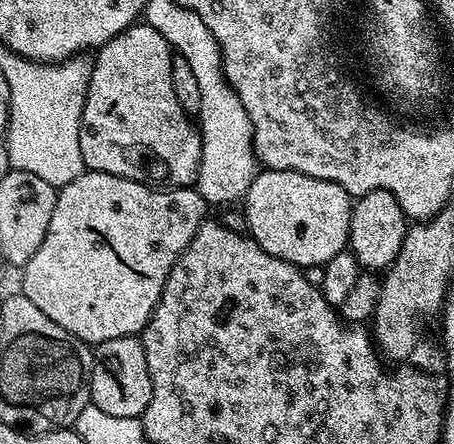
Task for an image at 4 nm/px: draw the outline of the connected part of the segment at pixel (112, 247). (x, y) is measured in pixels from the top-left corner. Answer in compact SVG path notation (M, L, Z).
M85 170L80 177L76 177L76 181L64 185L58 191L56 209L52 209L52 221L48 221L48 233L44 233L44 241L40 241L40 249L36 249L36 253L32 253L32 257L25 267L21 268L21 294L26 295L28 301L32 301L32 305L36 305L36 309L40 309L40 313L44 313L44 317L52 317L52 321L56 321L56 325L60 325L60 329L68 329L68 333L72 333L83 343L97 345L104 341L112 341L116 337L141 336L147 321L152 317L152 313L160 301L162 290L172 269L178 263L179 257L188 249L192 237L196 237L200 225L207 222L206 211L208 211L208 204L194 187L159 189L157 186L147 185L137 179L125 179L103 171Z

